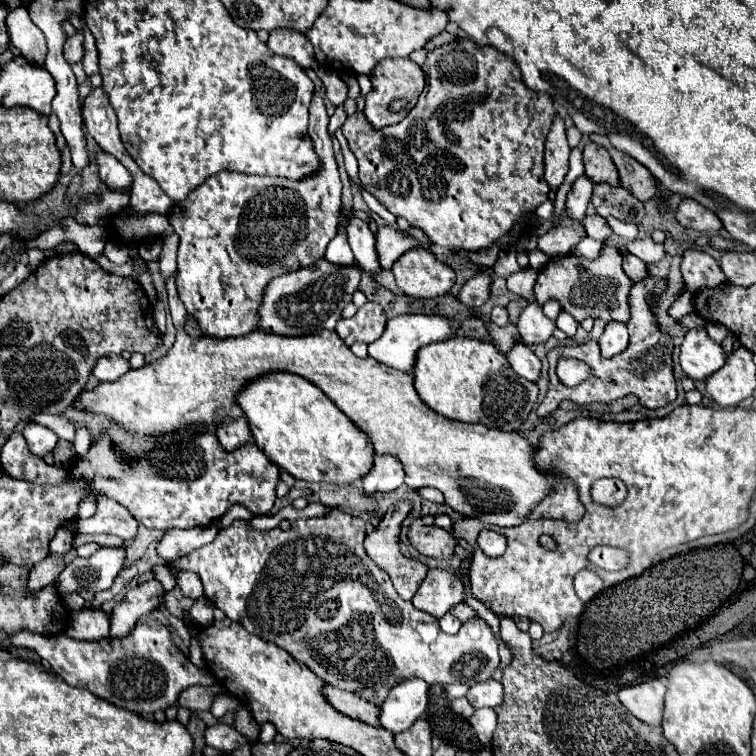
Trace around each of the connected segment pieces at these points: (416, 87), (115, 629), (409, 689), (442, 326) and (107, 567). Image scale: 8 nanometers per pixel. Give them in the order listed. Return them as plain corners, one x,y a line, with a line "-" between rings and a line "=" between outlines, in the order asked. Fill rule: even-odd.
410,58
380,60
370,74
370,82
372,82
372,90
366,94
364,114
374,128
384,128
388,124
400,122
416,106
416,100
422,94
426,84
422,68
414,64
=
158,581
140,583
136,588
132,588
112,612
110,636
122,638
130,634
140,616
146,616
162,604
162,596
164,589
=
420,678
396,684
382,704
380,722
386,730
398,734
408,730
428,706
428,684
=
406,314
406,316
400,316
400,318
392,318
388,320
388,326
384,330
384,334
368,344
368,354
372,358
378,358
380,362
388,364
388,366
394,366
396,370
402,370
402,372
410,372
414,362
416,362
416,352
426,346
426,344
432,344
432,342
440,342
440,340
446,340
452,336
452,320
448,318
442,318
442,316
420,316
420,314
=
98,548
90,558
76,558
60,574
56,588
60,594
70,592
100,592
108,590
124,568
124,548

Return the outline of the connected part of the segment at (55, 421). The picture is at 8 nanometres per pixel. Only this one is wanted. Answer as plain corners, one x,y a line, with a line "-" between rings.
38,412
38,414
31,416
30,421
50,428
59,438
74,442
75,428
66,417
59,414
52,415

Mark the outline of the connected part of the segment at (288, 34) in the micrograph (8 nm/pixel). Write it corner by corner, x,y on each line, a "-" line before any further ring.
276,28
270,32
270,38
266,44
274,54
292,58
304,70
308,70
314,62
312,44
302,32
296,32
290,28

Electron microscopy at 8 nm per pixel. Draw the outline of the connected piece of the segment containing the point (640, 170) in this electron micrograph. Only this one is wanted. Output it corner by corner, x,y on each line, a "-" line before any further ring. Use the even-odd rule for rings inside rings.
592,134
590,138
610,152
610,156
612,156
618,172
620,172
620,184
626,190
632,190
632,194
636,194
636,198
640,198
640,202
650,200
658,192
656,180
654,180
654,176
650,174
650,170
646,166
642,166
640,162
636,162
632,156
616,150
606,136

